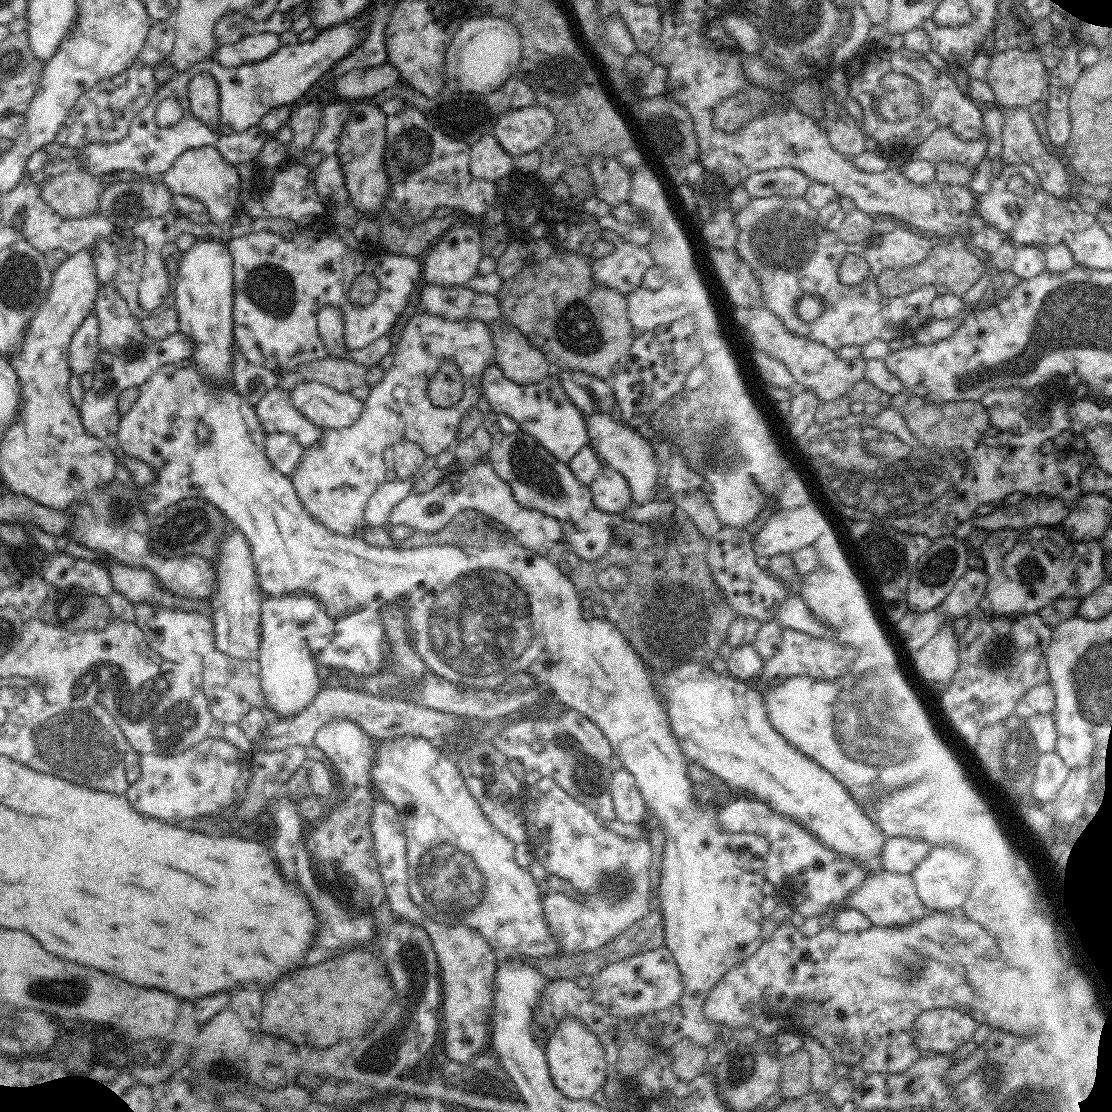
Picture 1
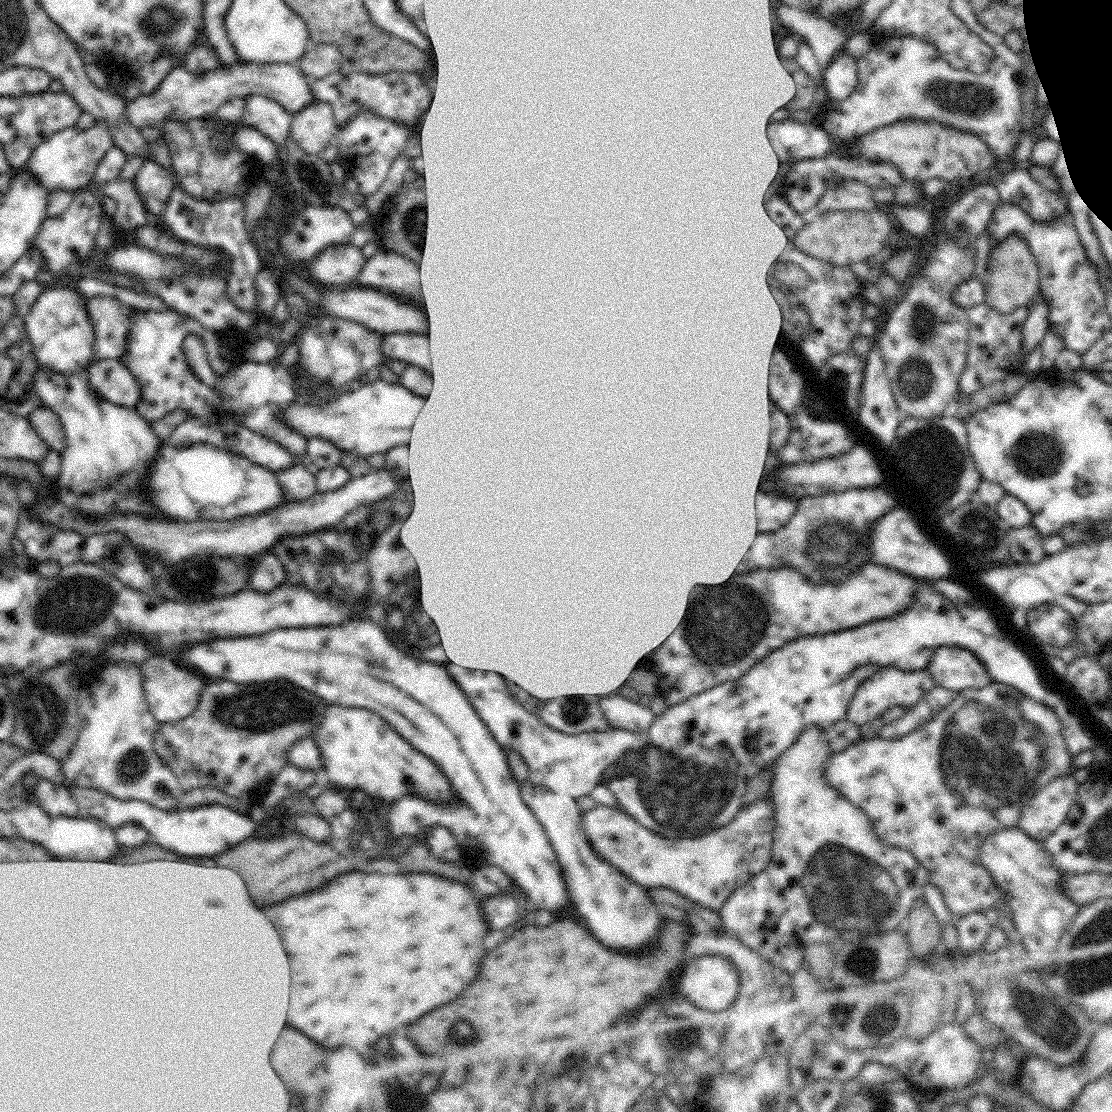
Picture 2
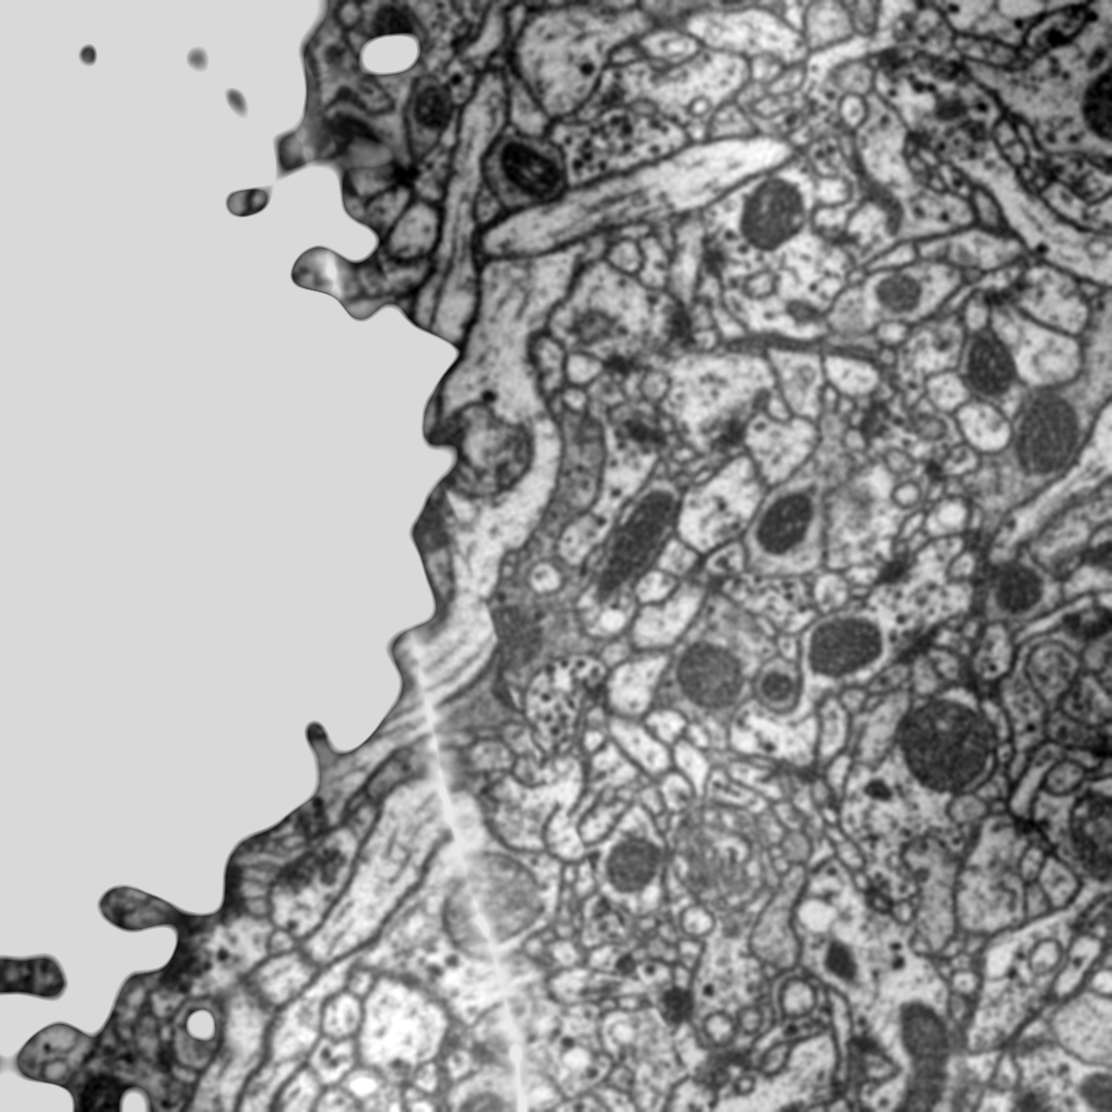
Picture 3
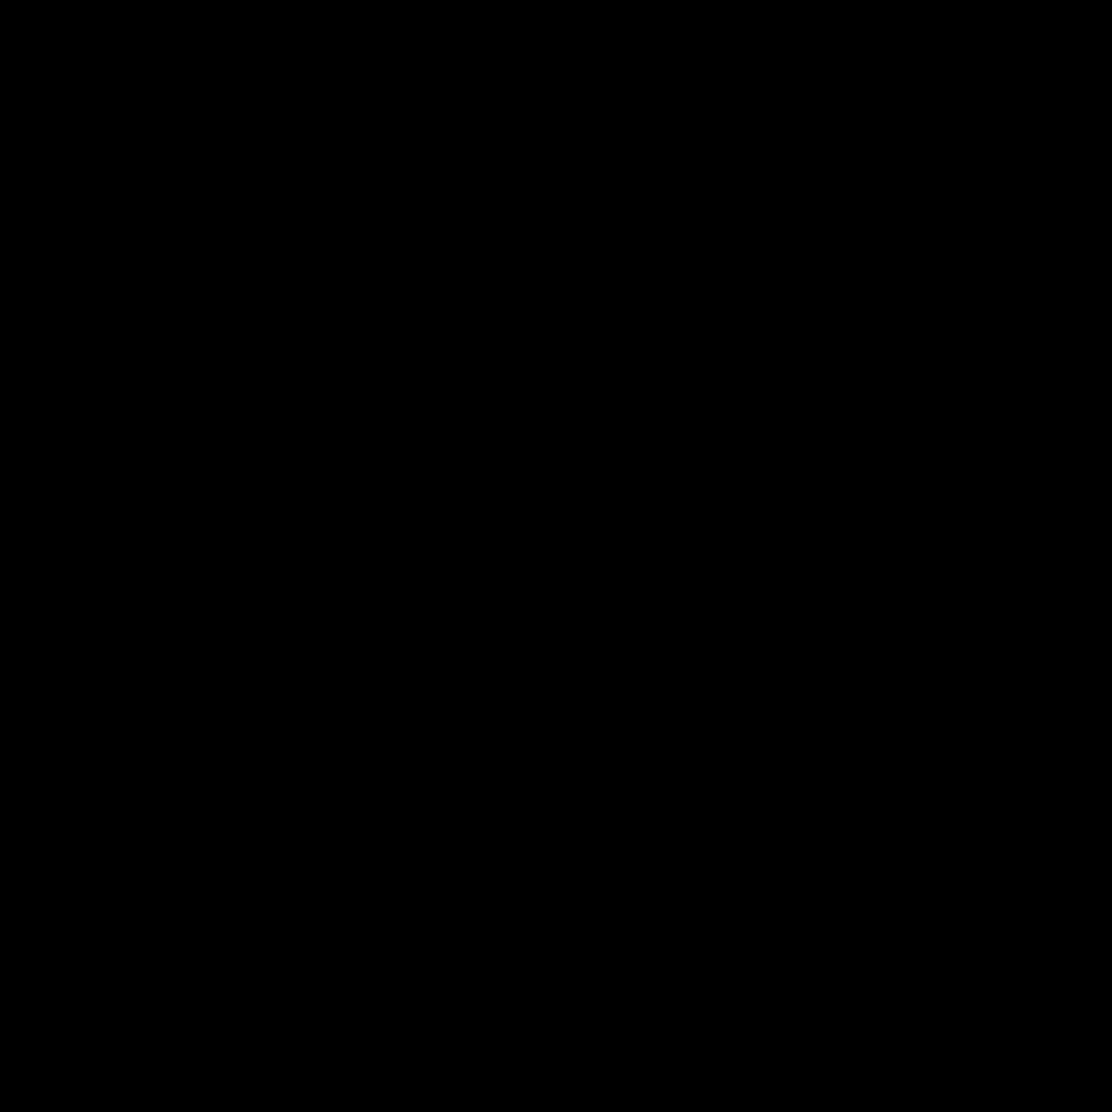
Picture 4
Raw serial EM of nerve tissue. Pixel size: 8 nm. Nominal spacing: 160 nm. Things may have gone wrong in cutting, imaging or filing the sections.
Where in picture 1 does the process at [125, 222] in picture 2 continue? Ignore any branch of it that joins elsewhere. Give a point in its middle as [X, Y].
[326, 143]

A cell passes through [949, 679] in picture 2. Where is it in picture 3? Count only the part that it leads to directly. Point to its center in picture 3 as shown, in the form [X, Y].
[343, 1016]

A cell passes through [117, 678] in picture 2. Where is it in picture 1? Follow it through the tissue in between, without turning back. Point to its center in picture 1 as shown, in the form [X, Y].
[105, 683]

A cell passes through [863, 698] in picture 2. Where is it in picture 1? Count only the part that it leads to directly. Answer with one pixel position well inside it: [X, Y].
[886, 896]

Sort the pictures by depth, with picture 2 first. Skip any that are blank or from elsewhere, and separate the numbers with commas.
2, 1, 3

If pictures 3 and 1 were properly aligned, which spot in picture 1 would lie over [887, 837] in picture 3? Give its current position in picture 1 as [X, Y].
[866, 309]

